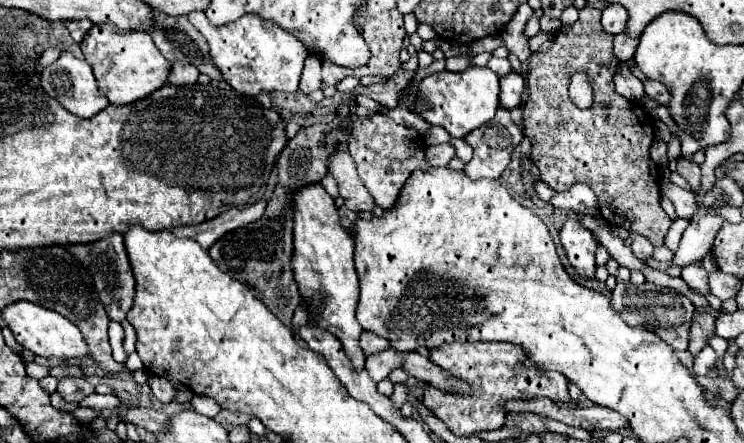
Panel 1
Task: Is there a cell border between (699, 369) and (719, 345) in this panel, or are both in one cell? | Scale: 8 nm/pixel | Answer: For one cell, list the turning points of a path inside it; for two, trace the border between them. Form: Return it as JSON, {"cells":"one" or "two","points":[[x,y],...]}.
{"cells":"two","points":[[711,350],[717,356],[716,368]]}

